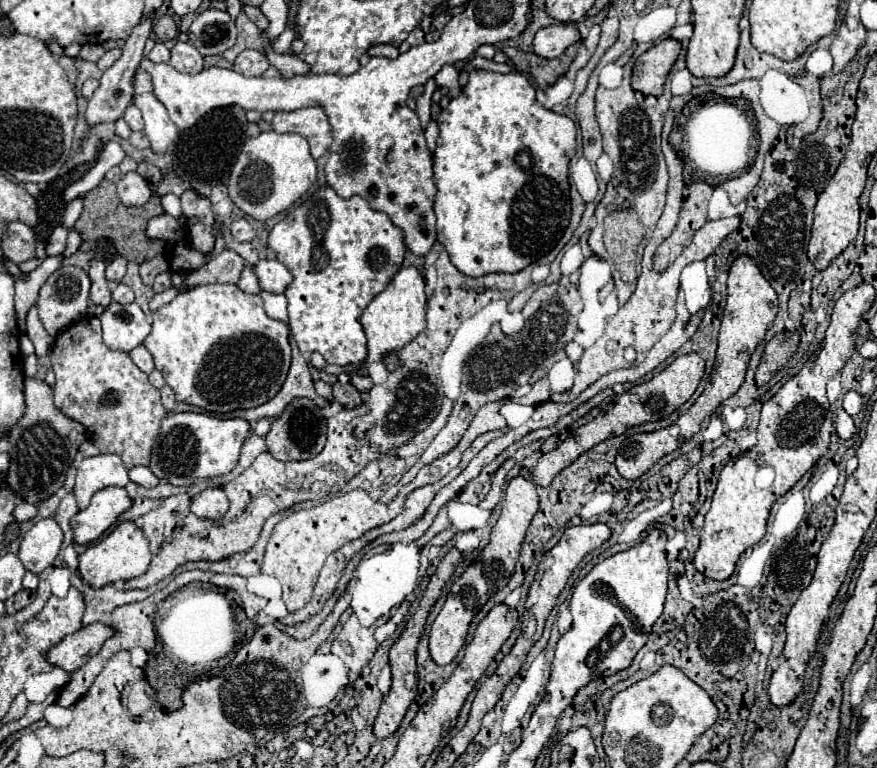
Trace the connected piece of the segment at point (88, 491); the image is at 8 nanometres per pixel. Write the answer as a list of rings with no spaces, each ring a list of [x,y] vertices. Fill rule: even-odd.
[[[98,454],[88,456],[78,466],[74,496],[78,508],[84,510],[90,504],[94,492],[108,488],[108,486],[126,486],[128,484],[128,470],[124,468],[122,460],[116,454]]]

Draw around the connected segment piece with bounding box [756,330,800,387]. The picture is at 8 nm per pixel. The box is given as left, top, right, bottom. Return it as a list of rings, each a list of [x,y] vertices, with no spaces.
[[[784,330],[770,338],[770,342],[764,348],[762,362],[756,368],[758,387],[764,387],[770,382],[774,372],[777,372],[778,368],[782,368],[796,354],[798,344],[800,344],[800,334],[796,330]]]

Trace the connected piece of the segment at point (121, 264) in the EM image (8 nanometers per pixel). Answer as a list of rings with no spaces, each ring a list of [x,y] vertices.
[[[116,256],[112,262],[110,262],[110,266],[106,268],[106,278],[108,280],[114,280],[114,282],[122,282],[122,278],[124,278],[124,274],[126,274],[126,258],[122,258],[122,256]]]

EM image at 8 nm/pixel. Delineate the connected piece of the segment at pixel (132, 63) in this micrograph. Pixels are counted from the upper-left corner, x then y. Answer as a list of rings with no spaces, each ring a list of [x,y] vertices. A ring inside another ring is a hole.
[[[154,12],[148,14],[148,16],[132,30],[130,38],[126,40],[126,44],[124,44],[124,48],[122,48],[122,56],[120,56],[120,58],[114,62],[114,66],[108,68],[108,70],[104,72],[104,76],[100,78],[100,86],[98,86],[98,90],[95,90],[90,98],[90,102],[88,102],[88,110],[86,110],[86,120],[88,120],[88,124],[94,126],[94,124],[98,124],[98,122],[108,122],[108,120],[114,122],[114,120],[122,118],[126,106],[132,102],[132,76],[134,76],[138,64],[140,64],[142,58],[144,58],[144,44],[146,44],[146,40],[150,38],[150,32],[152,32],[152,20],[154,20]]]

